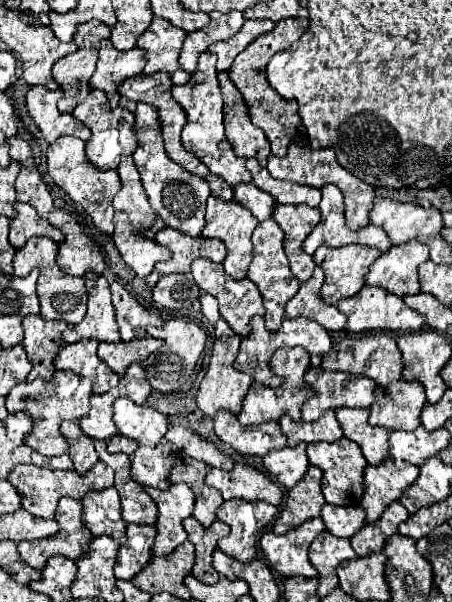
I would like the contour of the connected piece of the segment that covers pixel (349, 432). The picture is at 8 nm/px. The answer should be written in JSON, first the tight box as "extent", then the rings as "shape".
{"extent":[335,407,389,465],"shape":[[[343,407],[343,409],[335,411],[335,417],[343,429],[343,435],[361,447],[369,465],[379,465],[389,455],[389,451],[387,451],[389,431],[369,425],[367,409]]]}

